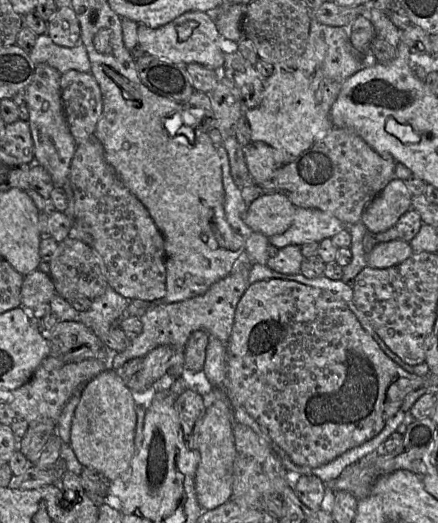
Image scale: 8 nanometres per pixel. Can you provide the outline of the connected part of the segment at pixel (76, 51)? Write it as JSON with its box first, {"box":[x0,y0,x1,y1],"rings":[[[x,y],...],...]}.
{"box":[29,33,91,74],"rings":[[[46,33],[37,36],[29,57],[35,65],[48,64],[61,74],[69,70],[91,72],[89,57],[83,43],[71,48],[62,47],[55,44]]]}

